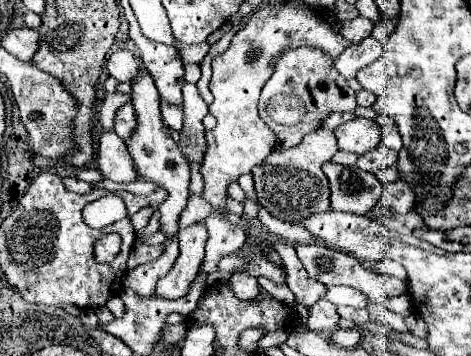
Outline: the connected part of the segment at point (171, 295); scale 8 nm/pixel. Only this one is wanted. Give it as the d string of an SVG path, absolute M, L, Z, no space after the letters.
M196 222L190 228L180 230L180 256L174 264L174 268L158 280L154 296L156 298L166 298L166 300L176 300L186 296L190 284L200 272L200 264L204 258L204 244L208 238L208 232L202 222Z

